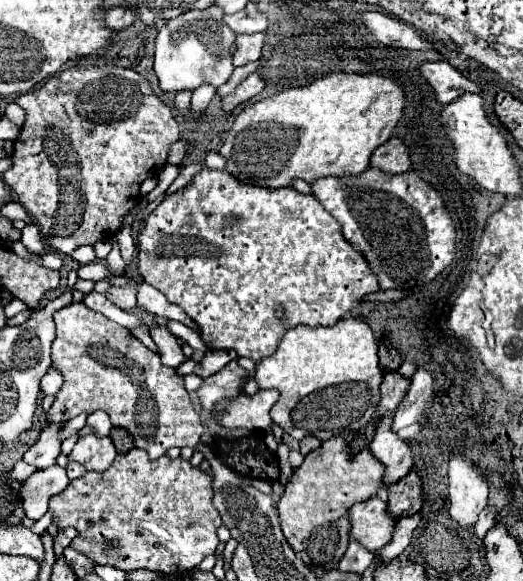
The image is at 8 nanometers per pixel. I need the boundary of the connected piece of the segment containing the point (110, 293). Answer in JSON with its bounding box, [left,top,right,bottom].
[107,277,141,311]

